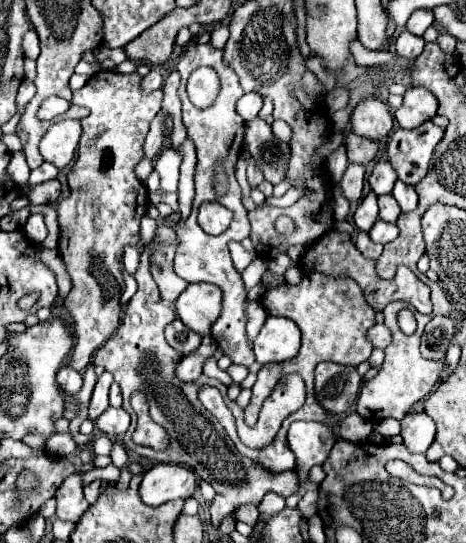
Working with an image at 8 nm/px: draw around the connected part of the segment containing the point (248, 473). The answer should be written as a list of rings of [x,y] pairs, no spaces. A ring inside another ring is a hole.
[[[153,245],[143,249],[141,263],[135,271],[135,279],[139,283],[139,289],[131,297],[131,301],[127,303],[121,325],[117,327],[113,337],[101,349],[97,349],[93,365],[101,365],[105,371],[109,371],[121,387],[123,409],[131,415],[131,427],[123,435],[125,447],[143,455],[143,457],[149,457],[149,459],[155,459],[155,461],[161,461],[161,463],[185,465],[191,471],[195,471],[197,477],[211,483],[217,495],[211,501],[209,513],[211,513],[211,523],[217,527],[221,523],[221,519],[225,515],[233,513],[241,503],[259,505],[263,495],[269,493],[269,491],[273,491],[277,495],[283,495],[283,497],[293,495],[299,487],[299,481],[297,481],[295,471],[271,473],[271,471],[263,469],[261,465],[253,463],[251,459],[243,457],[235,449],[233,441],[227,437],[225,429],[217,423],[217,419],[213,419],[213,415],[209,415],[209,411],[205,411],[205,407],[197,399],[197,391],[199,391],[201,385],[213,385],[225,397],[225,403],[235,417],[236,427],[245,423],[243,421],[243,409],[239,409],[235,401],[227,399],[227,387],[221,381],[215,379],[215,381],[207,381],[207,383],[185,383],[185,381],[177,379],[175,369],[177,369],[177,363],[181,361],[181,355],[177,355],[177,351],[169,343],[165,343],[163,329],[165,329],[167,323],[163,321],[163,315],[149,315],[149,313],[173,313],[173,309],[167,307],[163,303],[163,299],[159,297],[157,283],[151,277],[151,271],[149,271],[149,267],[151,267],[149,255],[153,255]],[[135,391],[141,391],[141,393],[147,395],[149,409],[151,409],[151,419],[167,429],[167,435],[169,435],[167,449],[157,451],[157,453],[143,453],[143,449],[135,447],[135,443],[131,439],[131,435],[135,431],[135,415],[133,415],[133,409],[131,409],[131,395]]]

